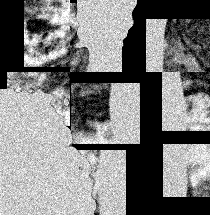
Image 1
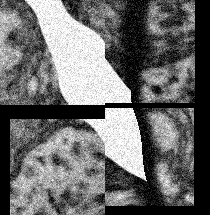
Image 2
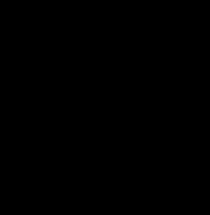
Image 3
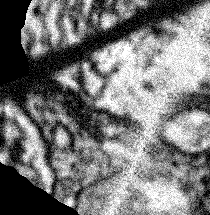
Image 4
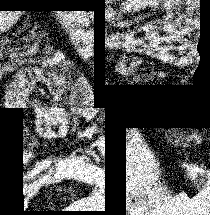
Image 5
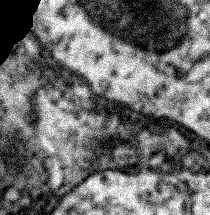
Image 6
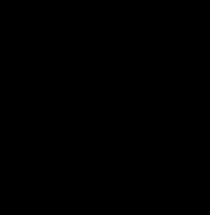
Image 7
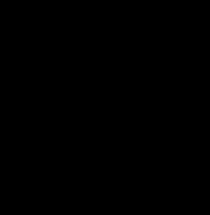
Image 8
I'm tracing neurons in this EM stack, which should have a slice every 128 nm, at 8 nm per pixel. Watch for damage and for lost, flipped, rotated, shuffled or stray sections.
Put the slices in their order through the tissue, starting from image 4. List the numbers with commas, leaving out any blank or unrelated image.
4, 2, 1, 6, 5

